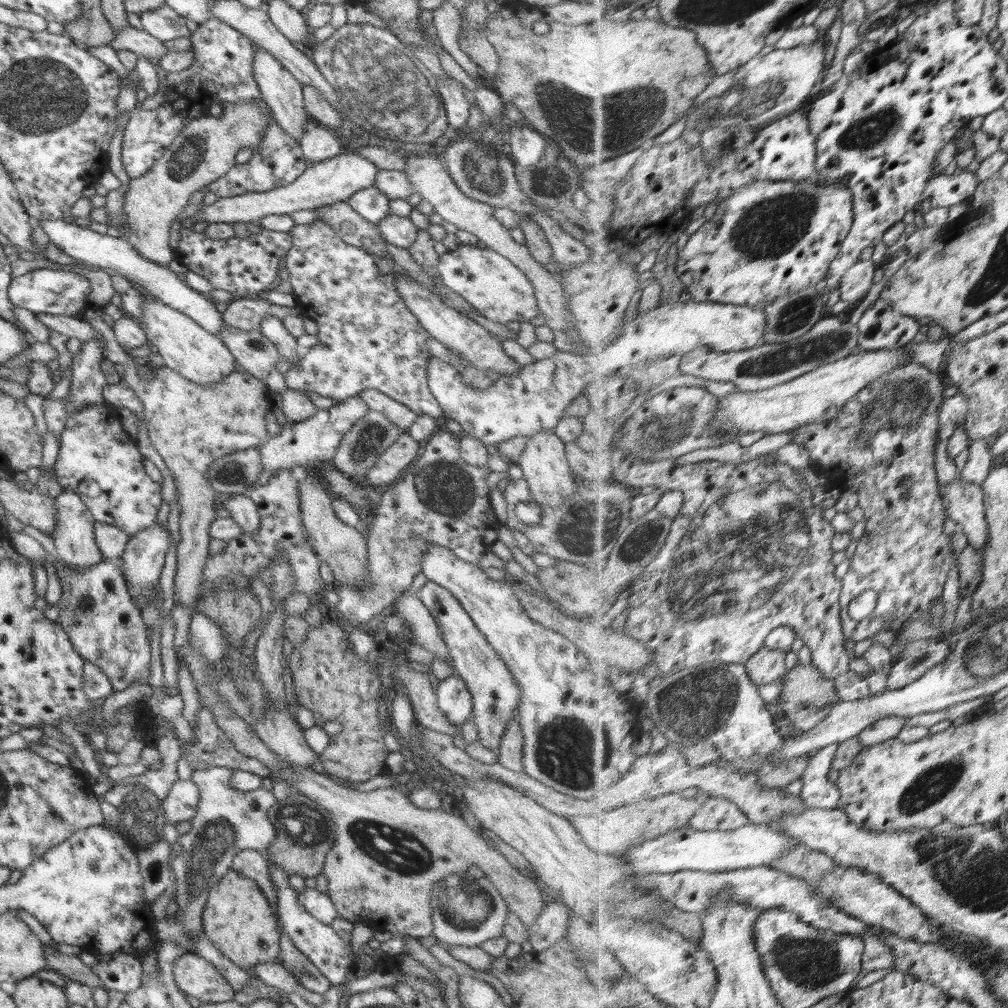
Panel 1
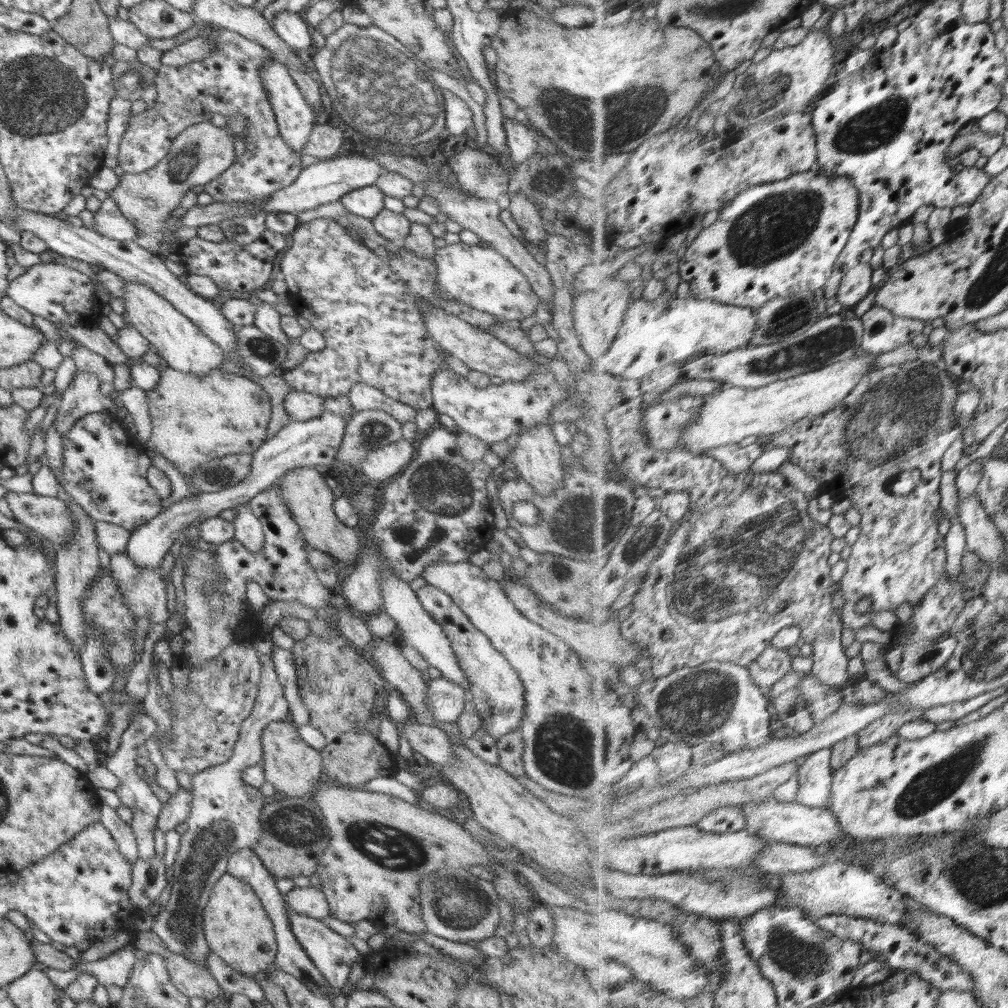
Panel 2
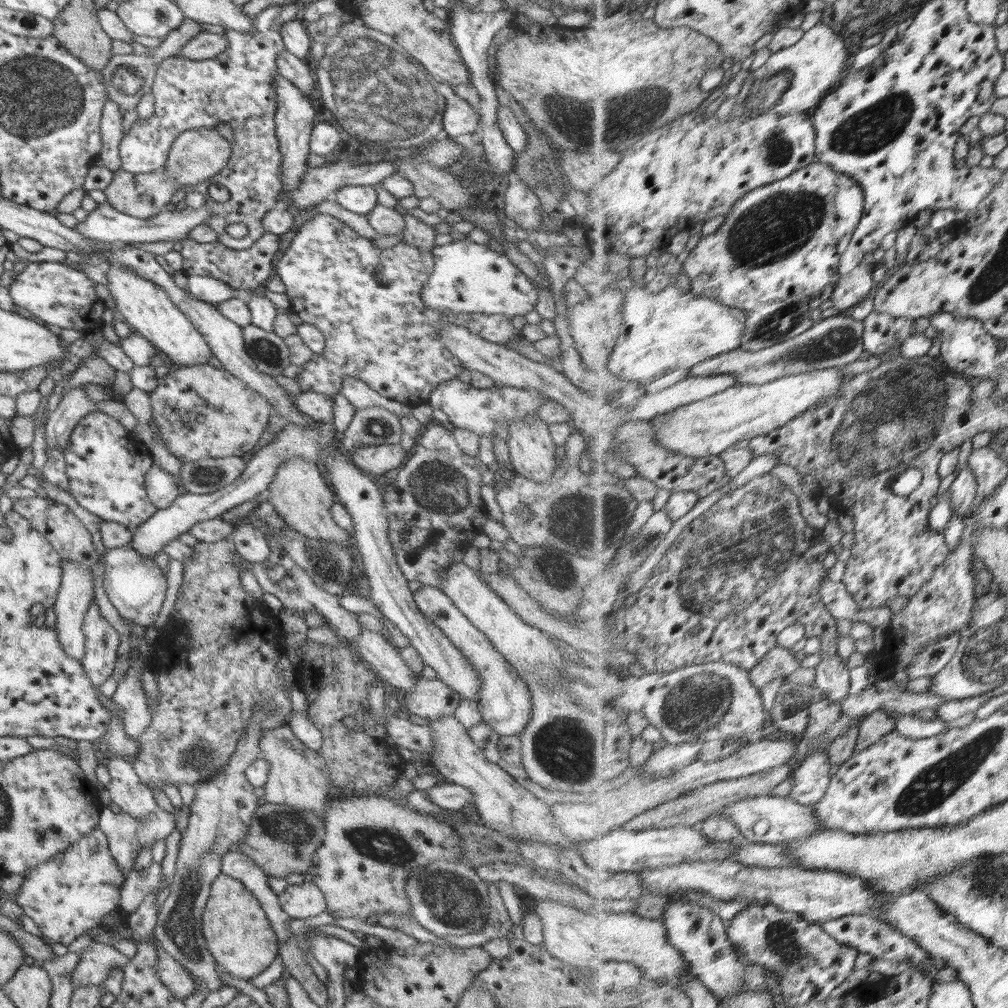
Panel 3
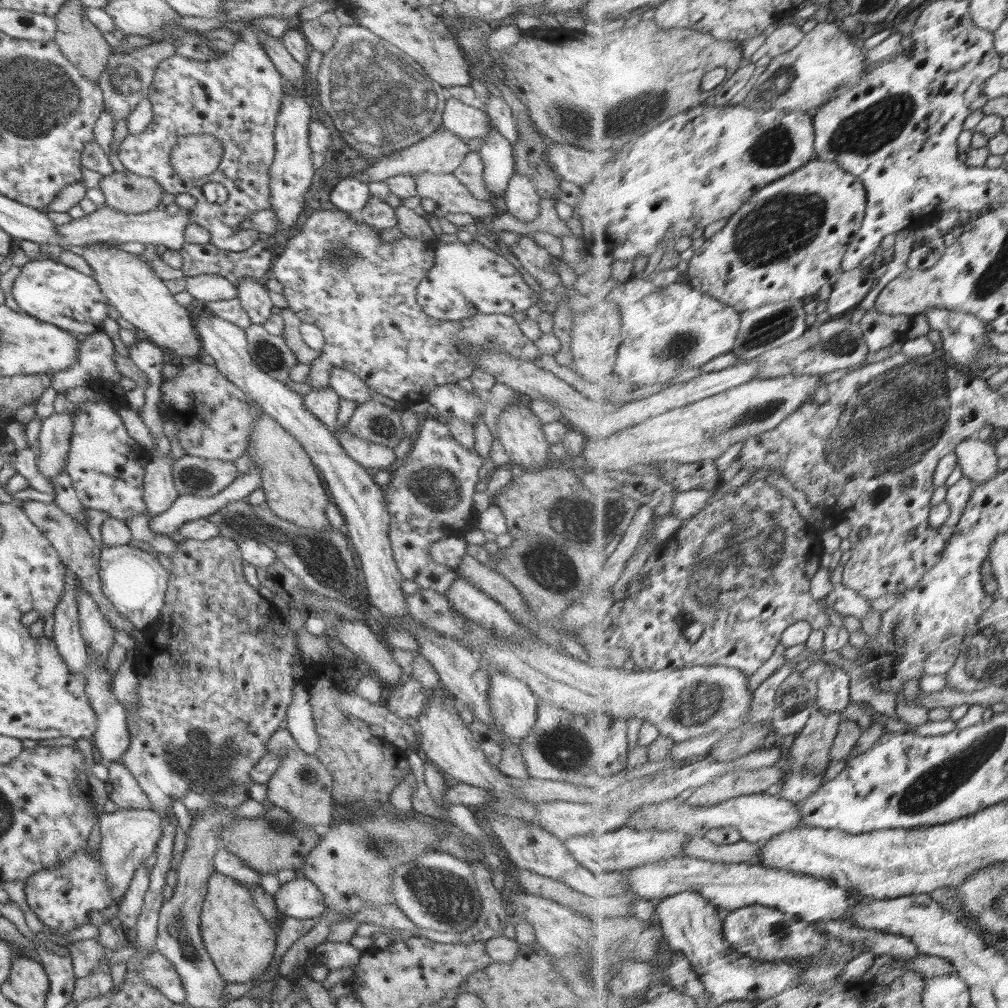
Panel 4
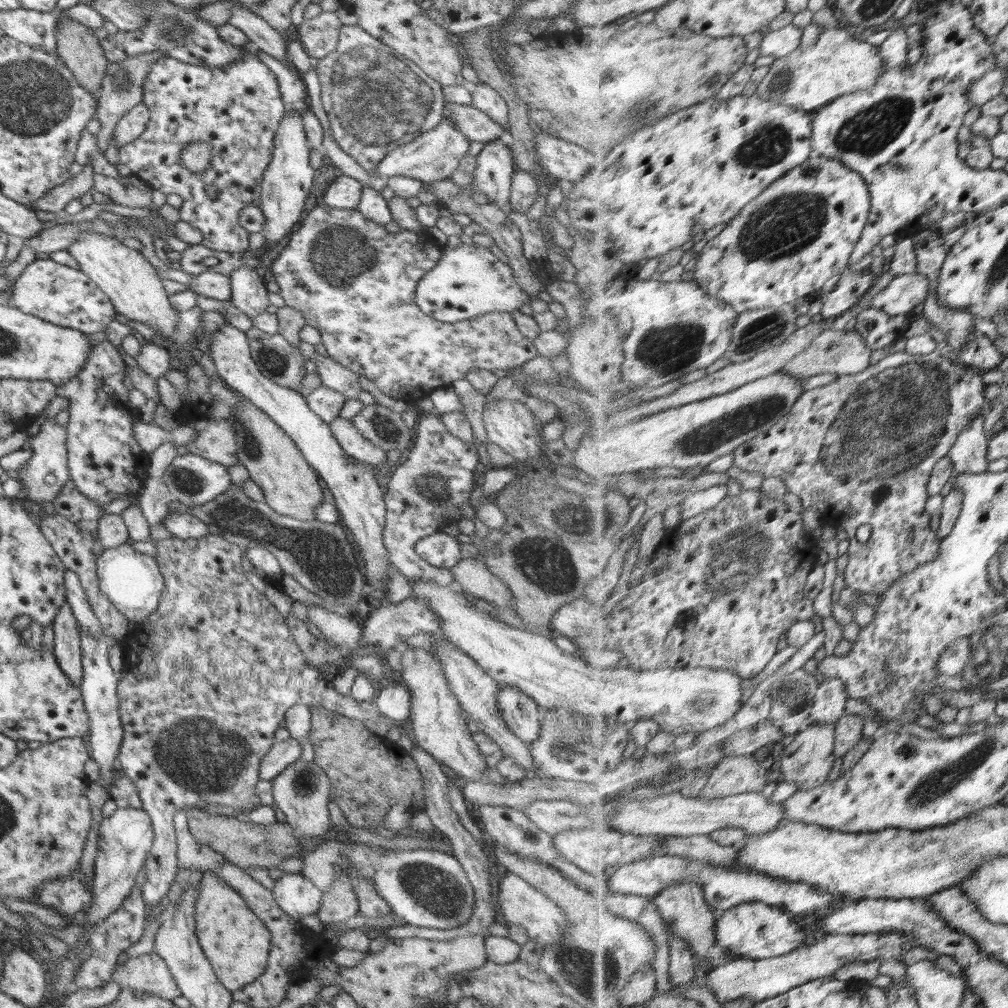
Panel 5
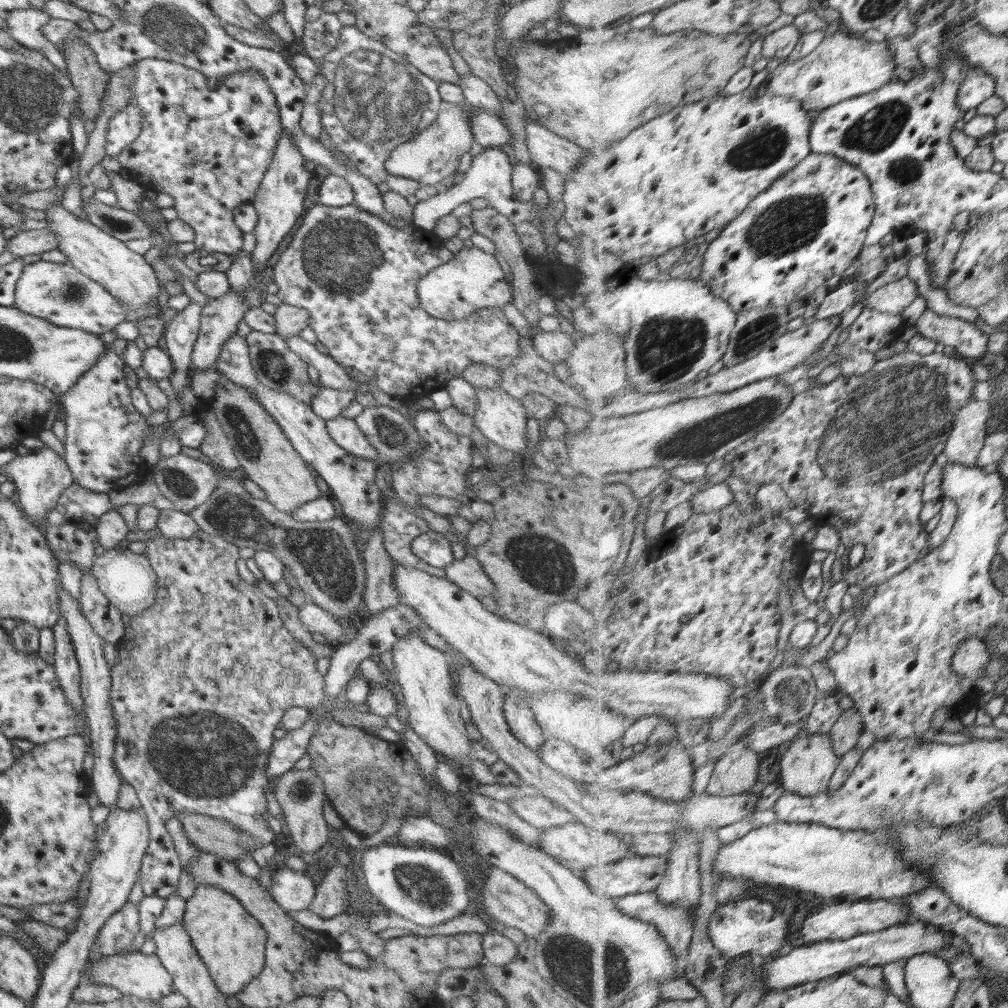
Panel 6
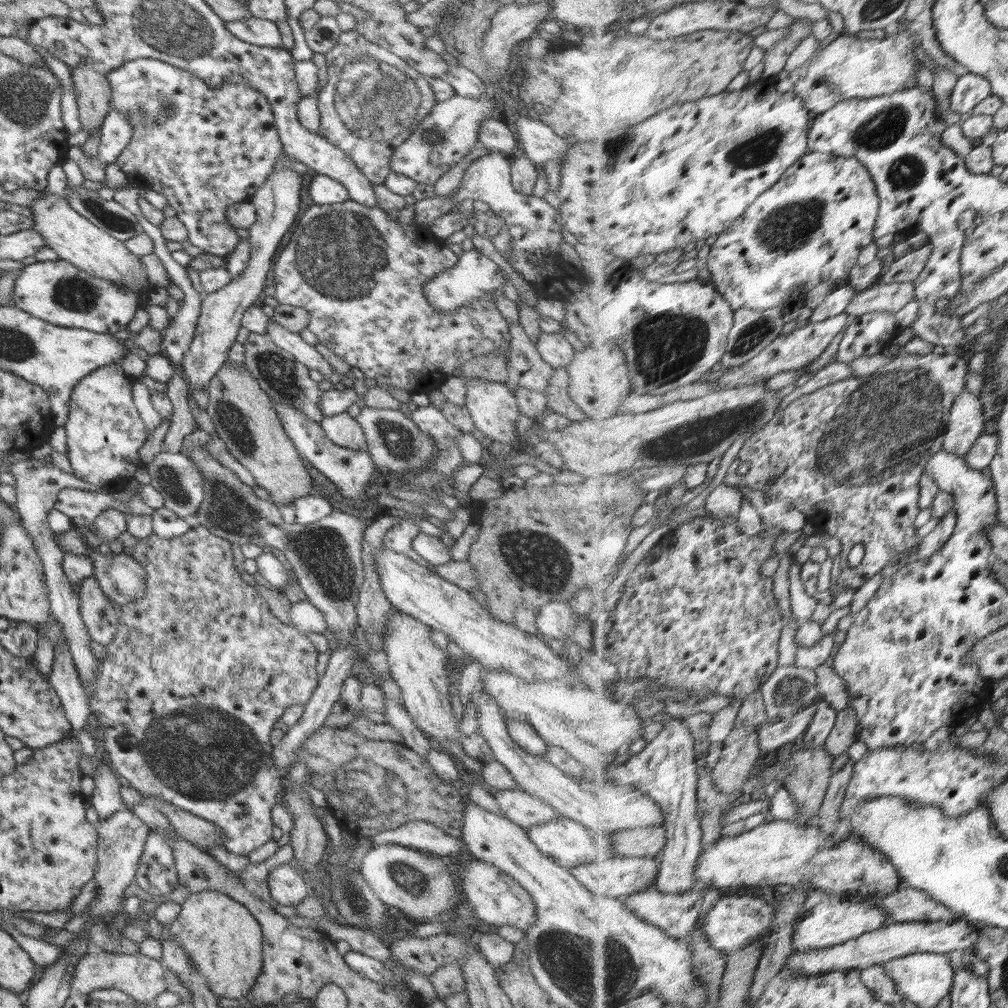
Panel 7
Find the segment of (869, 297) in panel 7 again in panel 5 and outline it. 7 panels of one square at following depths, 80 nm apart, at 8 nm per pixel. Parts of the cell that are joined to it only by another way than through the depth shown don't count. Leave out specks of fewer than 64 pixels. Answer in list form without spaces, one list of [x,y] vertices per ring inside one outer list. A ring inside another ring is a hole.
[[[903,274],[896,278],[873,300],[873,307],[891,316],[910,315],[916,306],[931,295],[931,280],[922,274]]]

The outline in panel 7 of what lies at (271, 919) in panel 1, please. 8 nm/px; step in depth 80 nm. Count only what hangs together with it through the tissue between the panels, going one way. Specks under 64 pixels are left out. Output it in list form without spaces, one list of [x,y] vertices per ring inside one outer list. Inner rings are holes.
[[[215,890],[192,893],[181,907],[166,933],[179,942],[217,997],[245,997],[263,970],[263,934],[258,921],[243,904]]]

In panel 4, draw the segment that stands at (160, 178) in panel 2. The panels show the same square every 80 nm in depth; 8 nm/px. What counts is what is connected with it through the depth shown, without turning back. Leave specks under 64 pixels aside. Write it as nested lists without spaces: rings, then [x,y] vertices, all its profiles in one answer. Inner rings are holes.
[[[211,134],[177,137],[171,150],[172,169],[182,179],[200,179],[213,174],[220,165],[224,147]],[[114,171],[99,182],[110,209],[123,214],[143,214],[161,207],[160,184],[140,174]]]

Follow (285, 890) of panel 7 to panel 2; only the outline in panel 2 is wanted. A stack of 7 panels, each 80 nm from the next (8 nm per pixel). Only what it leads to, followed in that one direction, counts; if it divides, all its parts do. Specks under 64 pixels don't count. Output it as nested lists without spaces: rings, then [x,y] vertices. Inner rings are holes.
[[[294,887],[283,895],[286,905],[290,905],[298,914],[321,920],[330,918],[330,909],[325,894],[320,887]]]

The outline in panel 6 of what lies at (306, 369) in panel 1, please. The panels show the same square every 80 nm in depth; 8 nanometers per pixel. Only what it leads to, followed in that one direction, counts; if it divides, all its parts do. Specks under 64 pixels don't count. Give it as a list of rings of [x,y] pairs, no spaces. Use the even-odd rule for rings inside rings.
[[[317,204],[314,208],[307,210],[300,219],[297,232],[288,248],[280,254],[278,262],[269,271],[274,278],[274,284],[278,286],[278,298],[282,303],[298,308],[308,310],[309,320],[308,327],[316,333],[317,339],[328,349],[330,355],[341,367],[354,368],[357,373],[362,372],[368,376],[370,382],[374,383],[378,389],[390,396],[396,396],[400,400],[407,400],[411,403],[429,396],[432,391],[445,388],[445,384],[452,378],[458,378],[464,372],[464,369],[471,364],[481,362],[486,366],[503,370],[512,366],[513,360],[521,353],[519,342],[521,334],[514,329],[510,322],[504,316],[502,309],[484,308],[472,313],[468,317],[458,321],[446,321],[443,319],[433,318],[424,311],[420,305],[417,295],[417,282],[428,274],[432,269],[452,261],[454,254],[445,248],[445,241],[437,237],[432,231],[424,231],[416,226],[406,226],[405,228],[392,227],[384,221],[383,217],[372,215],[354,204],[342,207],[323,206]]]

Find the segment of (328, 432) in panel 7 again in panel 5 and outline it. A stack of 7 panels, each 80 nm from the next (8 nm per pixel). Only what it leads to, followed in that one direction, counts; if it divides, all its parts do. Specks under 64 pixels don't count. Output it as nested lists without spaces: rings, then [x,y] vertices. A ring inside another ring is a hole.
[[[339,416],[329,424],[329,427],[344,453],[352,459],[373,465],[376,469],[386,463],[384,450],[364,438],[351,420]]]

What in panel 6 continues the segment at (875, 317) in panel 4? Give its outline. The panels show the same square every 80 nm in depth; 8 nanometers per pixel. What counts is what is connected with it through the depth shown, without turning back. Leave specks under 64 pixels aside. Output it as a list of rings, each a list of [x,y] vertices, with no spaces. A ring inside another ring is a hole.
[[[867,308],[851,327],[851,332],[846,343],[852,343],[855,347],[863,351],[878,352],[878,350],[882,350],[882,348],[892,347],[902,334],[904,334],[904,330],[906,330],[907,327],[901,314],[894,315]]]

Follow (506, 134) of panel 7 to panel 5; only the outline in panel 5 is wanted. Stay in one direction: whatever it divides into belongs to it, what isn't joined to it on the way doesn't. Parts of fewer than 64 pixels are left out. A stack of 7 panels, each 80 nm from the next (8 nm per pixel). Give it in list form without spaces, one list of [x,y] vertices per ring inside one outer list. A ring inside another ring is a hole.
[[[445,101],[445,106],[448,108],[449,121],[472,142],[486,144],[490,141],[498,141],[505,132],[497,122],[472,105]]]

